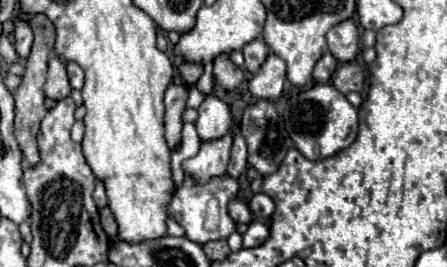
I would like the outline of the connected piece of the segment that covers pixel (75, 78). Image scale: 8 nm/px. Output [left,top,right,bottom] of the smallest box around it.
[68,62,84,88]

